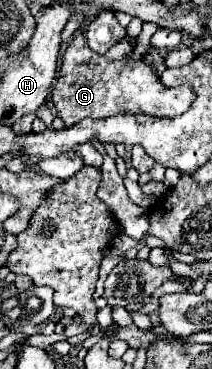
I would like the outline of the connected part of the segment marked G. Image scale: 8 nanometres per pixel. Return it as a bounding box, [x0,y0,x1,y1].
[51,34,195,128]

